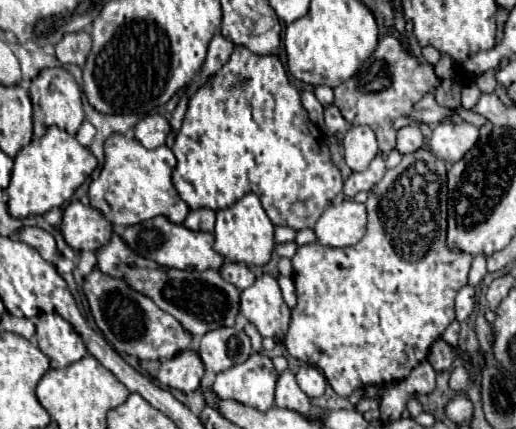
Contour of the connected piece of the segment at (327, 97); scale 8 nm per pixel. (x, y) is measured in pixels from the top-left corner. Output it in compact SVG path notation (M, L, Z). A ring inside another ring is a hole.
M317 86L315 88L315 96L323 104L323 108L327 108L327 106L333 104L333 90L329 86Z

